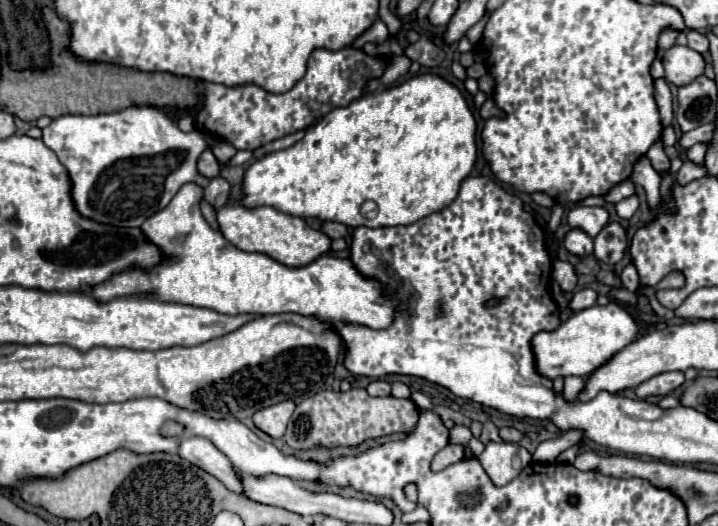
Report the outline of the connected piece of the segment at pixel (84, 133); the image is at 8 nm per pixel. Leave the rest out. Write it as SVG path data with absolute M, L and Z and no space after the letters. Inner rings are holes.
M151 106L97 116L61 116L43 130L41 140L69 172L75 210L101 224L139 228L145 218L163 210L185 182L197 182L201 188L209 184L197 170L197 158L207 150L203 134L181 132L167 114Z

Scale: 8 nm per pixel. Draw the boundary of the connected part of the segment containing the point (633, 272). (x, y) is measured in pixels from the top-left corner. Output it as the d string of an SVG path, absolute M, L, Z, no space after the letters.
M628 264L619 274L619 280L621 280L621 286L629 292L635 292L637 286L639 286L639 274L633 264Z

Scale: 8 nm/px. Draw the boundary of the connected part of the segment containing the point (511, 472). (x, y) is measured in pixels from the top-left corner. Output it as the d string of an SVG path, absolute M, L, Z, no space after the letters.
M489 442L485 452L479 456L479 462L495 486L505 486L523 472L531 462L531 454L519 444Z

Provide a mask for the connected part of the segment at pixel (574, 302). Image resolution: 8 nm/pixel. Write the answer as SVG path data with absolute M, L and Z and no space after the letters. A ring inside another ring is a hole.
M585 288L573 293L572 298L569 301L569 308L573 311L583 310L583 308L589 308L596 303L598 293L590 288Z

